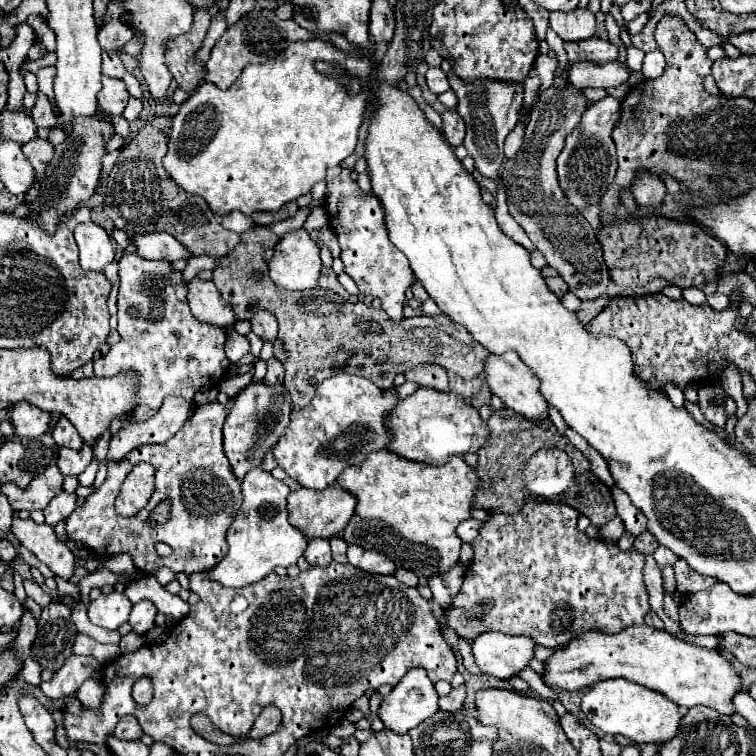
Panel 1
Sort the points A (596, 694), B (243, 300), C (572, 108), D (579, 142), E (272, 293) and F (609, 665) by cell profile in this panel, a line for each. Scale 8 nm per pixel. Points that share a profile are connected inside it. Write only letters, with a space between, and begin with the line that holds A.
A
B E
C
D
F

